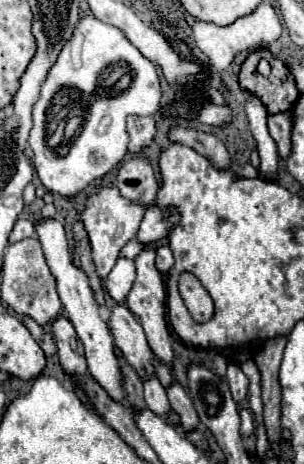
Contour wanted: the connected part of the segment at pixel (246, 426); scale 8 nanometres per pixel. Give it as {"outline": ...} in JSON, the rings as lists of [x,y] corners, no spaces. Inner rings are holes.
{"outline":[[[241,410],[239,416],[241,416],[241,434],[251,436],[255,432],[255,420],[253,420],[251,410]]]}

